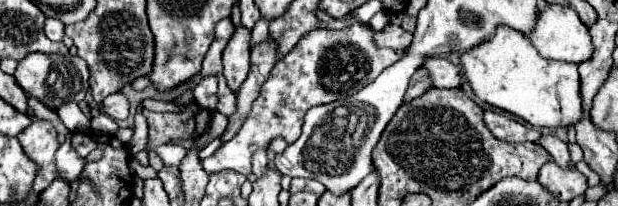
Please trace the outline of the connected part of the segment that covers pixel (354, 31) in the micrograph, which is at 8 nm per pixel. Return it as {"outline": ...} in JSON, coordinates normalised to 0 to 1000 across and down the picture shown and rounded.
{"outline":[[[568,126],[558,146],[503,146],[494,175],[487,175],[487,194],[474,223],[471,252],[464,252],[464,272],[458,272],[448,320],[439,340],[439,369],[432,379],[432,398],[422,427],[419,476],[409,495],[409,524],[396,583],[396,602],[390,612],[390,631],[383,641],[380,670],[374,670],[371,689],[358,699],[354,728],[348,748],[341,748],[338,767],[328,777],[328,816],[338,845],[358,835],[358,825],[380,825],[390,845],[406,845],[406,767],[416,728],[429,728],[432,699],[445,670],[455,660],[464,680],[464,699],[477,689],[487,650],[487,612],[490,612],[490,563],[497,553],[497,534],[510,505],[529,505],[539,485],[552,485],[555,466],[565,466],[568,447],[584,437],[587,417],[600,408],[626,320],[639,311],[646,291],[646,262],[633,233],[610,233],[604,223],[604,175],[600,146],[594,126]]]}

